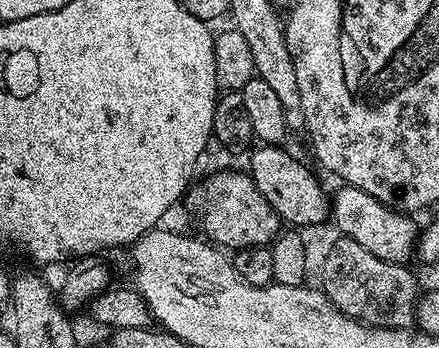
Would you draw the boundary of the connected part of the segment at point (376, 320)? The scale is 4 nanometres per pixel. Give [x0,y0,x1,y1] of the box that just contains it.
[320,236,421,328]

